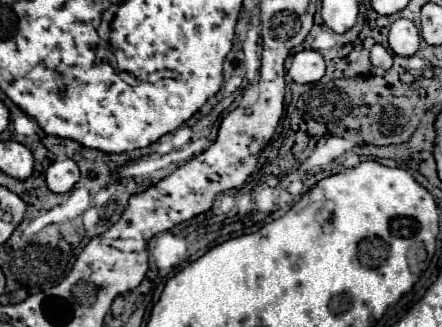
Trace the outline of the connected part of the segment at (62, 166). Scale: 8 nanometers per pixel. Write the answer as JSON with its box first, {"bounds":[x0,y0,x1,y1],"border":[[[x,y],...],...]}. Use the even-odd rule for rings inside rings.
{"bounds":[45,158,81,192],"border":[[[65,158],[65,160],[57,160],[49,166],[47,174],[45,174],[45,180],[47,180],[47,186],[51,192],[69,192],[77,180],[79,180],[81,172],[79,172],[79,166],[77,162],[73,162],[71,158]]]}

